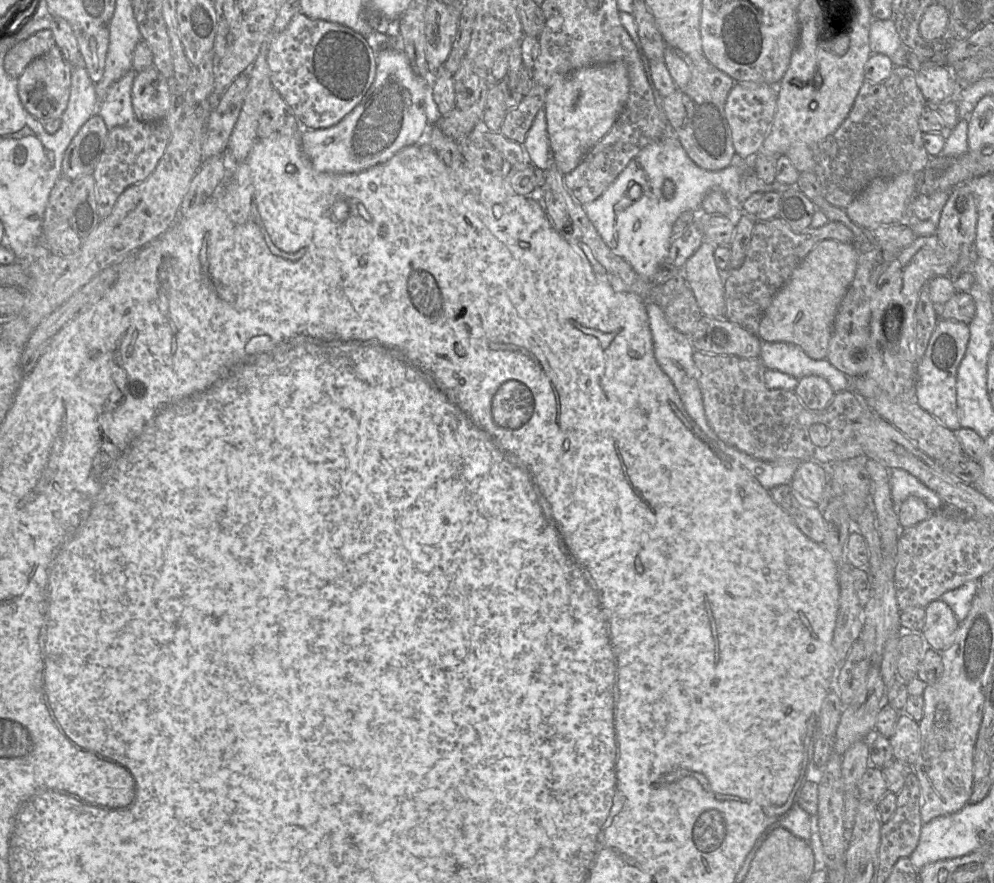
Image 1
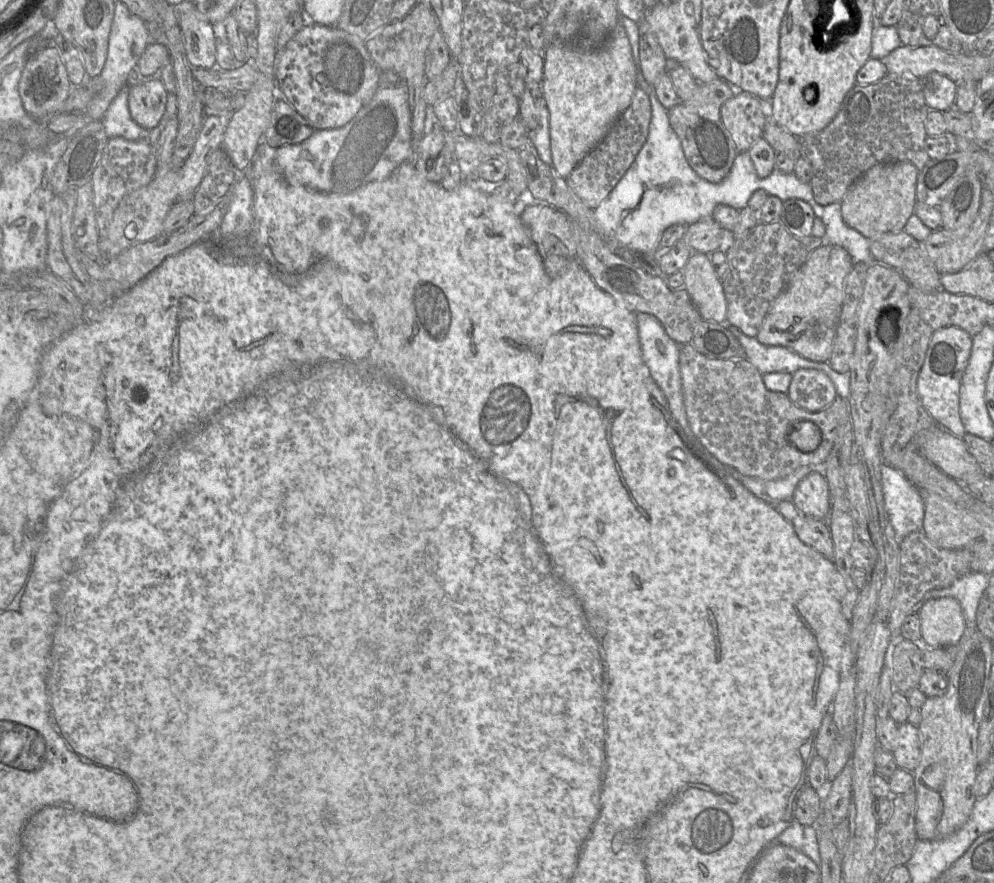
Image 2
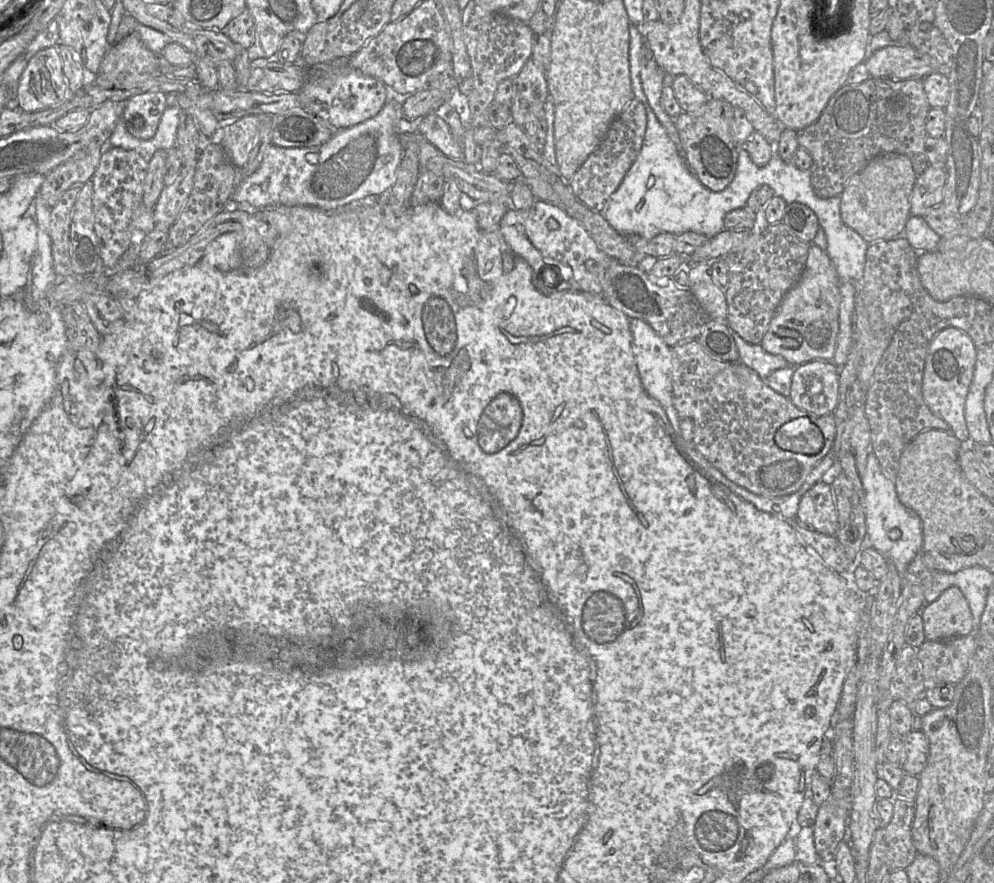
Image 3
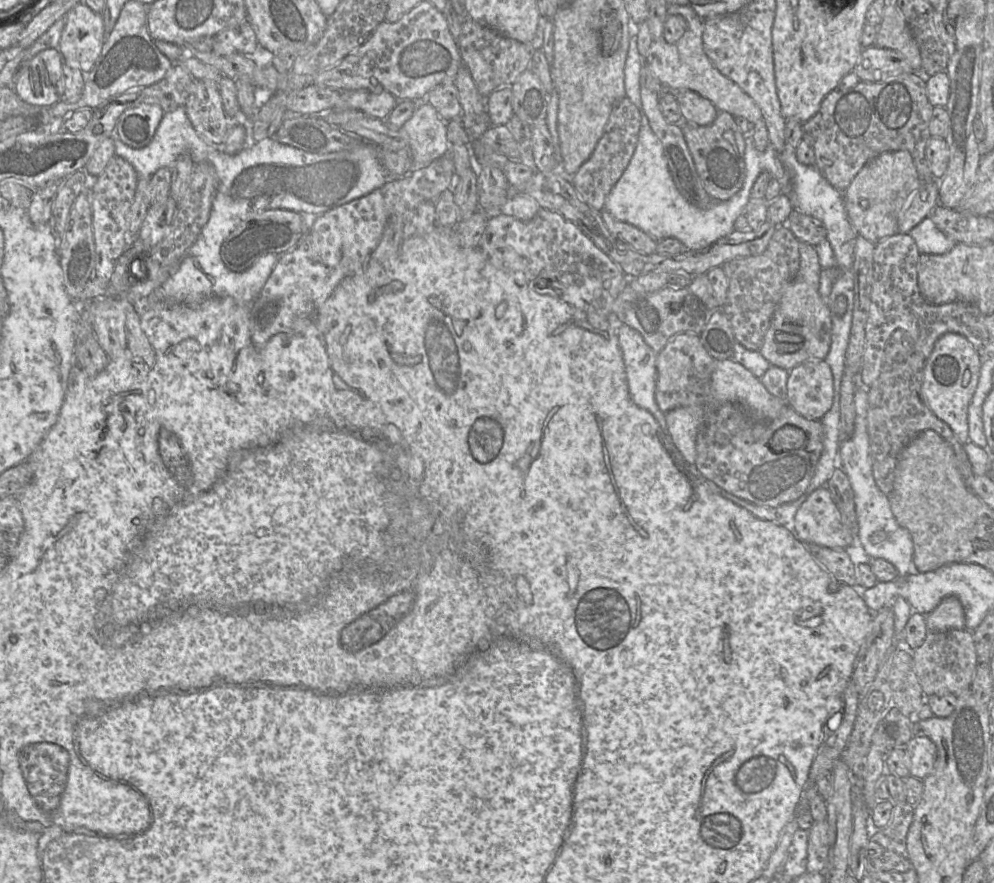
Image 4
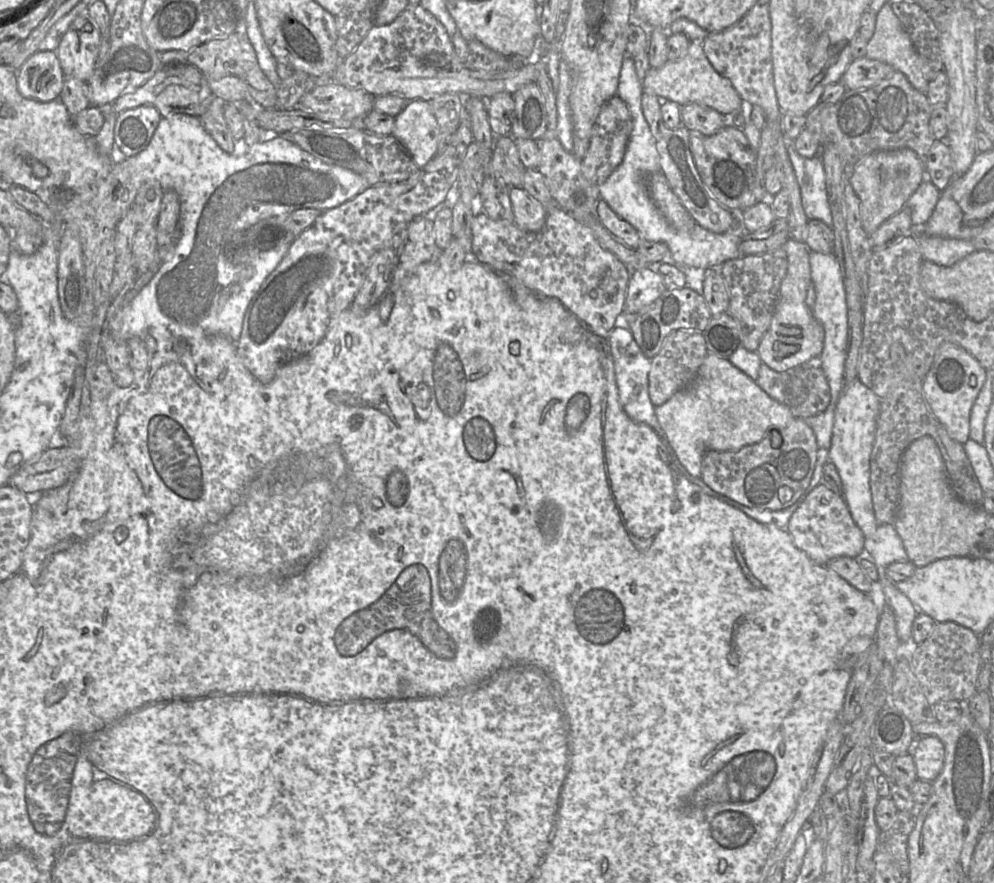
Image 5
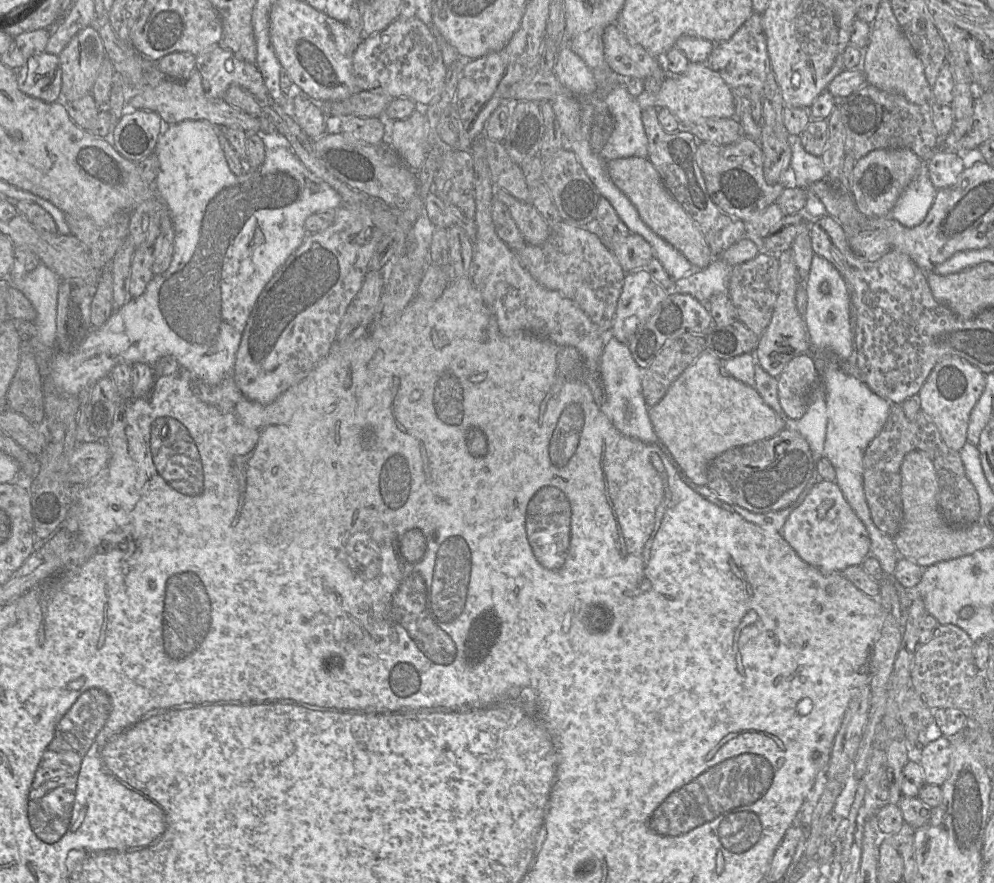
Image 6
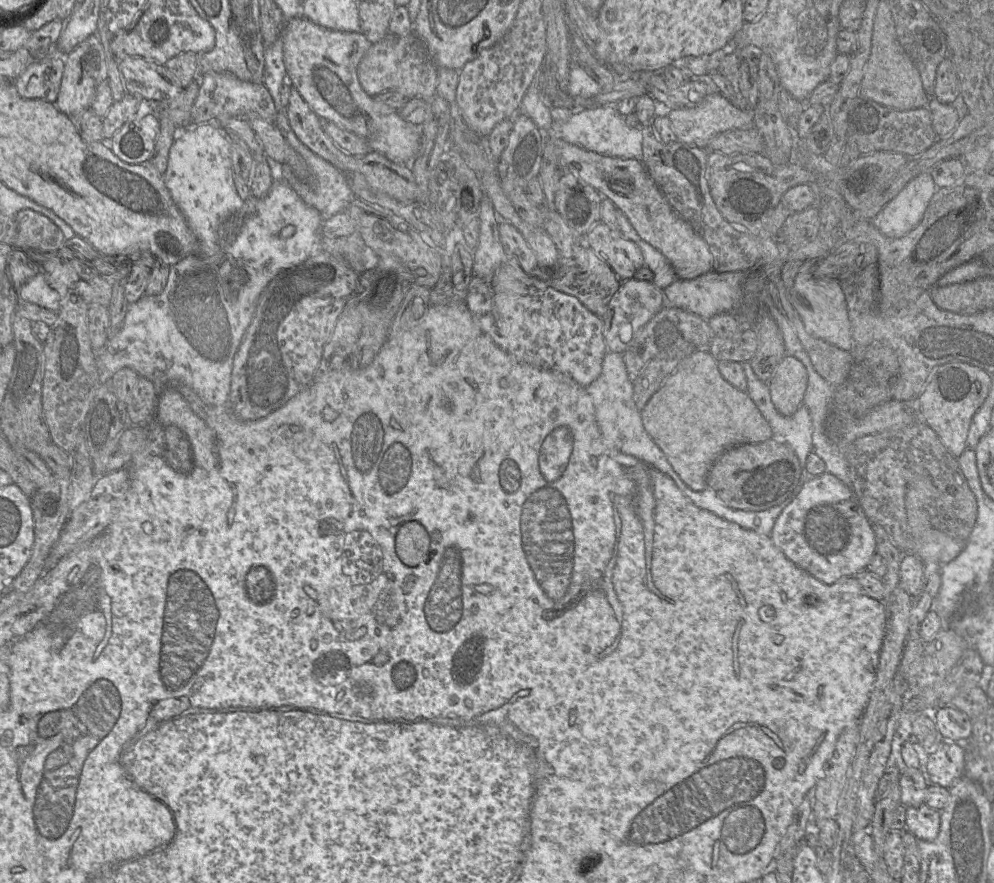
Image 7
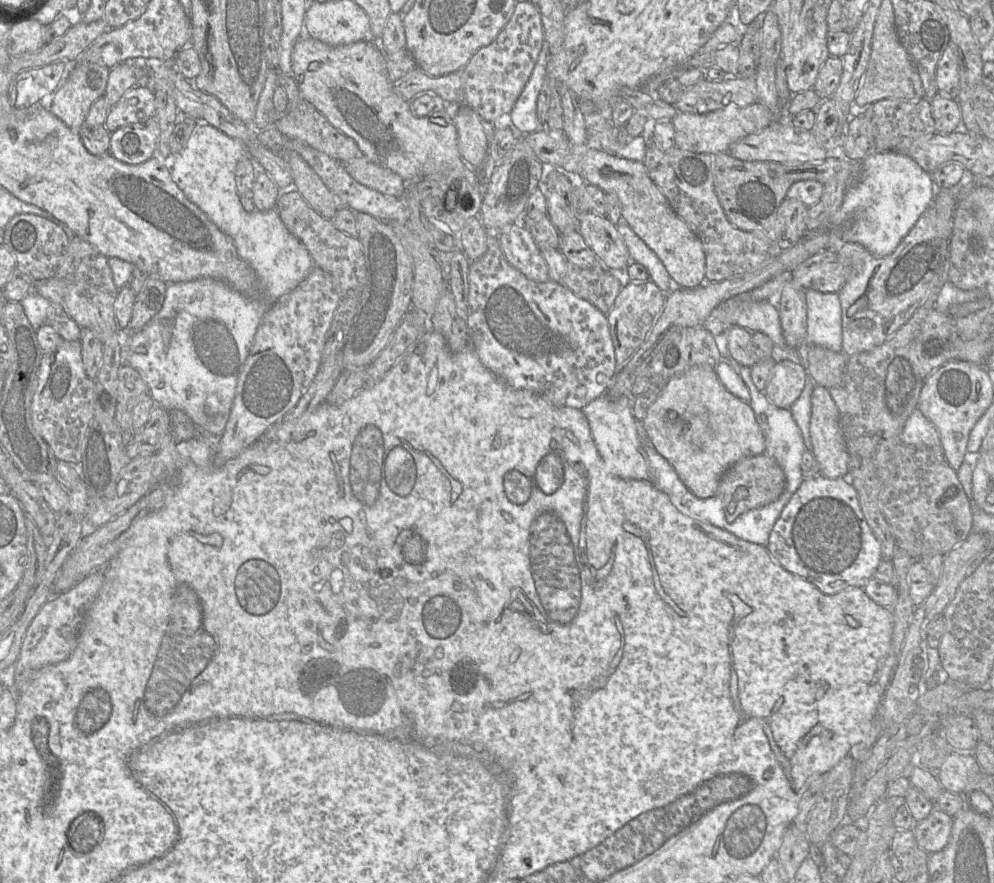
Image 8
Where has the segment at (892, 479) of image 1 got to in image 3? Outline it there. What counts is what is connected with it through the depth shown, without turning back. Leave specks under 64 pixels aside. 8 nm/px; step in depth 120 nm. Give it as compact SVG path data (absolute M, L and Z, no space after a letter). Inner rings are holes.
M869 452L866 469L862 477L864 491L864 512L866 522L866 545L880 552L888 562L892 562L902 579L909 564L922 550L923 534L922 522L919 516L905 507L898 499L895 482L889 480L882 472L881 466L874 455ZM897 528L901 534L897 540L891 540L888 533Z

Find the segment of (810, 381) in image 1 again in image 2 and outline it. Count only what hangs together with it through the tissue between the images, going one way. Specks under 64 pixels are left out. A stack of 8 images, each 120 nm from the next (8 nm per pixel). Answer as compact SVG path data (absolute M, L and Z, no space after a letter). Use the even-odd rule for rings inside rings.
M809 368L792 374L787 395L794 404L809 412L828 407L838 397L830 378L821 370Z

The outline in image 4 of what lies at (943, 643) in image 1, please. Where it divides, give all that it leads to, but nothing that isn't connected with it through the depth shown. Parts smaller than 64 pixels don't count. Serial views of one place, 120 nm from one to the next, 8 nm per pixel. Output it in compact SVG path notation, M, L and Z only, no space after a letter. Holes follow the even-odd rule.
M955 596L945 597L932 612L925 616L929 632L966 629L964 609Z

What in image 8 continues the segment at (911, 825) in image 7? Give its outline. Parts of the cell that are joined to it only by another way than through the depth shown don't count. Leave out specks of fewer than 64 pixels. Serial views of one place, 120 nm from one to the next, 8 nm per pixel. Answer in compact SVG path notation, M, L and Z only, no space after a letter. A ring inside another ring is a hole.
M933 808L929 816L915 822L912 831L917 845L927 854L941 851L948 843L953 817Z

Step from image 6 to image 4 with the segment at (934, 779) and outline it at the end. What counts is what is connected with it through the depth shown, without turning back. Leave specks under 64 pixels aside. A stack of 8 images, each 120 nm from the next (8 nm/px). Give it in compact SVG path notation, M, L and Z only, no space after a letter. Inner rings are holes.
M926 735L912 737L906 749L911 762L910 775L920 780L925 779L932 773L937 759L935 743Z

